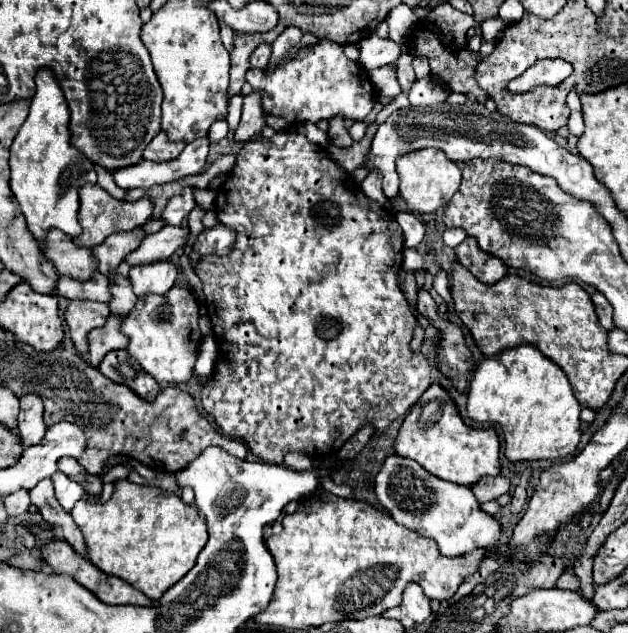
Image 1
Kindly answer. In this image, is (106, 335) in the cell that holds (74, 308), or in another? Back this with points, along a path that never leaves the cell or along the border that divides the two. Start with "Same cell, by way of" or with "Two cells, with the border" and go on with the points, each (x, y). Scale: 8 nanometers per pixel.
Two cells, with the border (86, 357), (89, 353), (88, 335), (90, 331), (102, 327), (111, 312)

